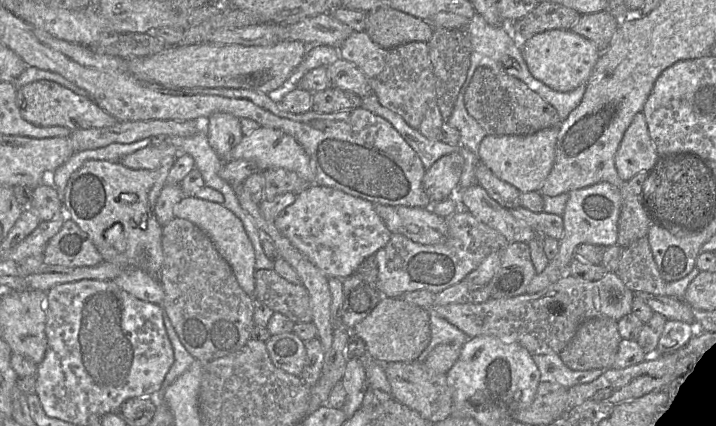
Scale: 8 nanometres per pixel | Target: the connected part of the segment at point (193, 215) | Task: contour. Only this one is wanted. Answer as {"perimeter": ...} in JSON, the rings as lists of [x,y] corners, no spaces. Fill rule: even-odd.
{"perimeter":[[[184,196],[173,209],[174,216],[187,219],[204,231],[212,240],[220,255],[231,266],[241,288],[254,297],[255,251],[244,229],[242,221],[223,203],[216,203],[195,196]]]}

